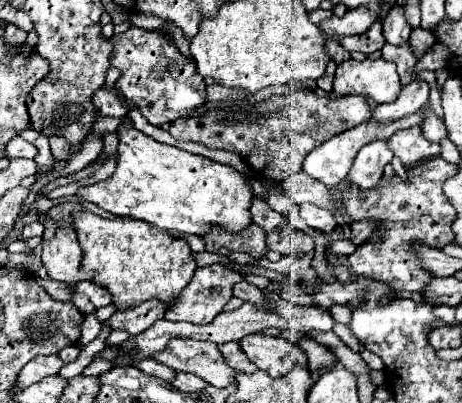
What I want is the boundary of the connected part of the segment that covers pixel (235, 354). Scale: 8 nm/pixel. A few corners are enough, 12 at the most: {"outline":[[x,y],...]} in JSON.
{"outline":[[239,341],[221,345],[225,361],[241,373],[257,371]]}

